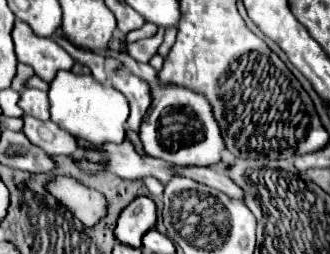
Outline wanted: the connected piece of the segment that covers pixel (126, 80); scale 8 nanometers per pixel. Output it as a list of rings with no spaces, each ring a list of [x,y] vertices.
[[[111,68],[111,70],[109,70],[109,78],[111,78],[111,86],[113,86],[115,90],[119,90],[119,92],[129,100],[131,114],[129,114],[127,126],[129,126],[131,130],[139,132],[141,120],[143,120],[145,112],[147,112],[149,106],[151,106],[151,86],[149,86],[143,78],[135,76],[135,74],[127,72],[127,70],[115,72],[115,68]]]

